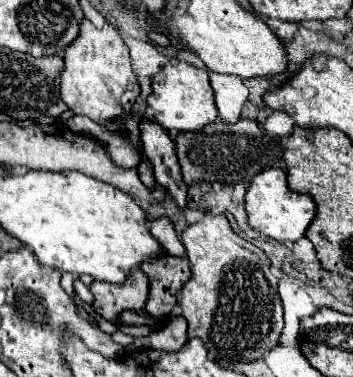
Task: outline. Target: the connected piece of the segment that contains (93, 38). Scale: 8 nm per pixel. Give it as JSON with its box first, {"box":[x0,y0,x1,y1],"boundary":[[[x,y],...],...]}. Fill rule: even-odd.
{"box":[60,20,140,124],"boundary":[[[84,20],[80,24],[80,36],[66,48],[64,64],[66,68],[60,76],[60,98],[74,114],[88,116],[96,124],[106,124],[132,110],[140,94],[140,84],[130,66],[128,46],[114,26],[98,30],[92,22]]]}

